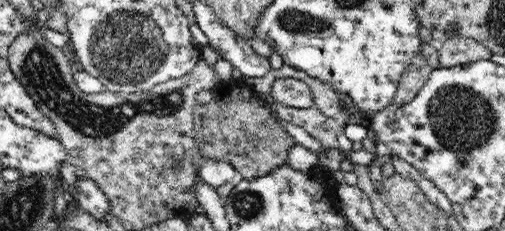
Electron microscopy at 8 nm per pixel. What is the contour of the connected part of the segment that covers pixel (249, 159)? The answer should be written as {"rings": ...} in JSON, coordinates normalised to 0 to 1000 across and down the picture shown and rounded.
{"rings":[[[477,355],[434,359],[422,424],[384,468],[384,606],[402,688],[444,697],[489,779],[511,775],[570,706],[568,662],[586,610],[535,494],[515,407]]]}

